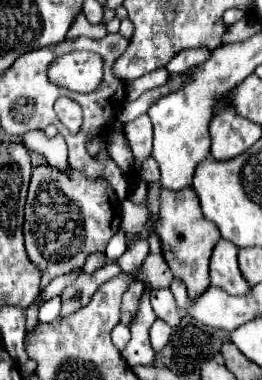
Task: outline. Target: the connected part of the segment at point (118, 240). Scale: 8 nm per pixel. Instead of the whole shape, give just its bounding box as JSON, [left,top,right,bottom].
[106,231,126,261]

